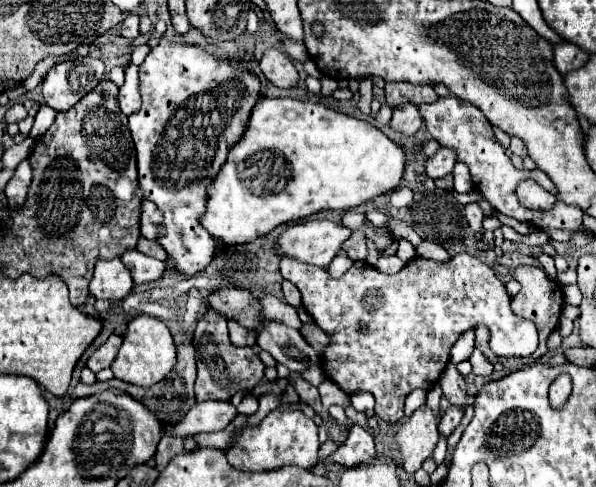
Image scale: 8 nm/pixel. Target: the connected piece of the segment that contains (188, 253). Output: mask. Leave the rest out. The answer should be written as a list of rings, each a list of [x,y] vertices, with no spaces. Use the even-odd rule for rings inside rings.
[[[160,39],[160,45],[152,49],[146,61],[140,65],[140,95],[142,109],[128,117],[128,127],[138,153],[140,189],[144,191],[146,199],[154,201],[164,213],[166,235],[162,235],[158,243],[174,261],[174,269],[184,275],[194,275],[212,261],[216,251],[214,239],[200,225],[200,215],[206,209],[206,187],[224,165],[228,149],[242,137],[244,123],[248,121],[250,111],[260,97],[260,81],[256,75],[216,59],[202,47]]]

